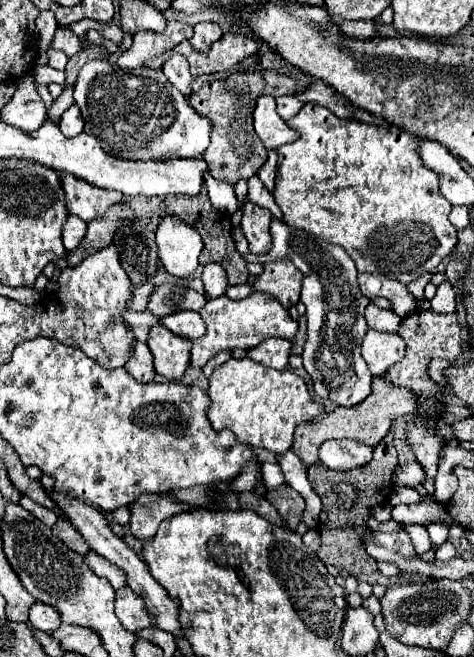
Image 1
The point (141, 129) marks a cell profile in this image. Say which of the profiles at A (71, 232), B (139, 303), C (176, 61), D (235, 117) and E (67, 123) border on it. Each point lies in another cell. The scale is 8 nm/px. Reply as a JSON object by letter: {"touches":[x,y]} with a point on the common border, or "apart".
{"A":"apart","B":"apart","C":{"touches":[173,84]},"D":{"touches":[202,117]},"E":{"touches":[81,114]}}

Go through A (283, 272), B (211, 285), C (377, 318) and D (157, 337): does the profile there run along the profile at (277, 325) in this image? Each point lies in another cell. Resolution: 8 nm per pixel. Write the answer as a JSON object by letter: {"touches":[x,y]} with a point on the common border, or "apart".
{"A":{"touches":[272,297]},"B":{"touches":[216,297]},"C":"apart","D":{"touches":[190,352]}}

